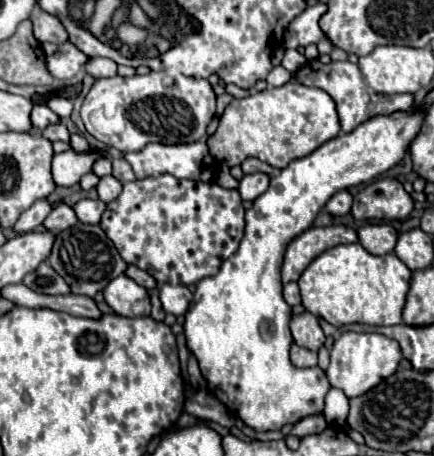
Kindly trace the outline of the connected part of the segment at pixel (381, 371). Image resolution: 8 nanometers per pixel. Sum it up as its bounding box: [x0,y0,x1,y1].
[327,332,401,398]

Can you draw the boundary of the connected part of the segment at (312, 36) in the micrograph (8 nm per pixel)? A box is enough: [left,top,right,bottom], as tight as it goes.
[283,4,327,48]

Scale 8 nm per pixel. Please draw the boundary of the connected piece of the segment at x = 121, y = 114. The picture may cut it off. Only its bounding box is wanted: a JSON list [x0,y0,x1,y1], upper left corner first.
[81,72,215,152]

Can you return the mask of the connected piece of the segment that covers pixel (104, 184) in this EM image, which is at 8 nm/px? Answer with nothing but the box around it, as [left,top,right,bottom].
[97,176,123,204]

